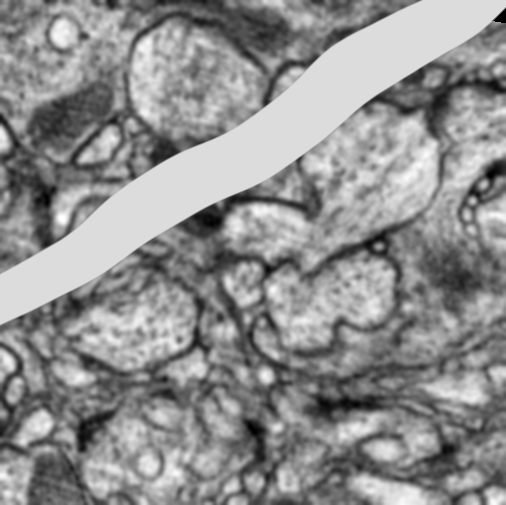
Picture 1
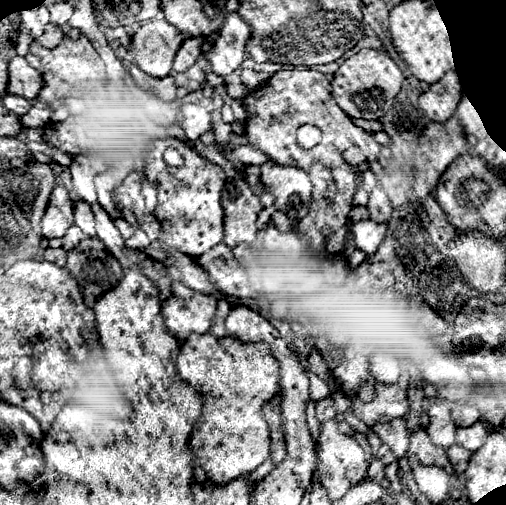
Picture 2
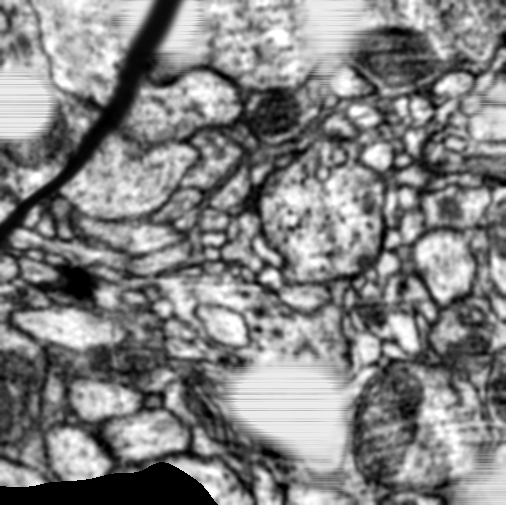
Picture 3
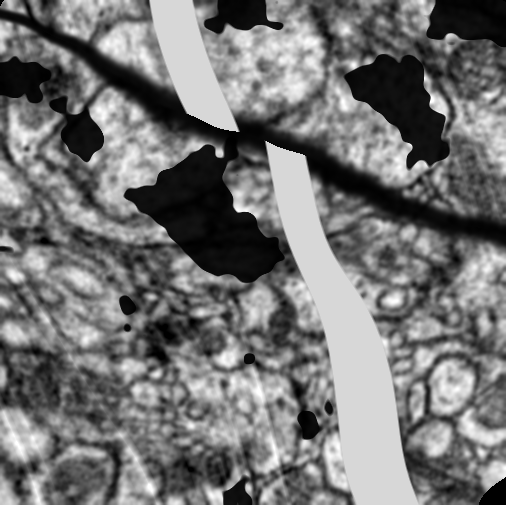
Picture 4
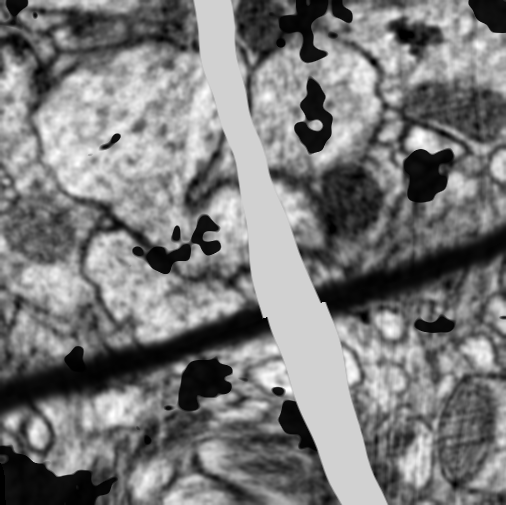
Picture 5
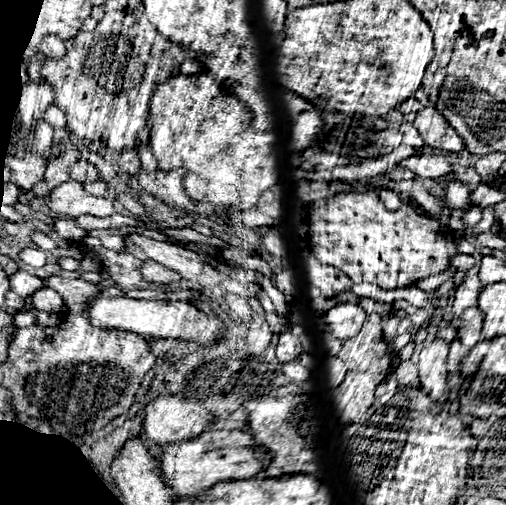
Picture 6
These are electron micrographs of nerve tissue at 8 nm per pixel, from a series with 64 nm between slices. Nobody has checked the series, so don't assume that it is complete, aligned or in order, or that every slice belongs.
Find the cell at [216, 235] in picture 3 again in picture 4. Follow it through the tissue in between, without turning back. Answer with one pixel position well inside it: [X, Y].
[181, 285]

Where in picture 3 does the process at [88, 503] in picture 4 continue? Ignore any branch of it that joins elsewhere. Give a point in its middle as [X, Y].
[138, 438]

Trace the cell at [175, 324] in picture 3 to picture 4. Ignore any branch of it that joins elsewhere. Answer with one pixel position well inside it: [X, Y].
[133, 369]

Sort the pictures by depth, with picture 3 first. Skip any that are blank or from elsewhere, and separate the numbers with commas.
3, 5, 6, 1, 2, 4

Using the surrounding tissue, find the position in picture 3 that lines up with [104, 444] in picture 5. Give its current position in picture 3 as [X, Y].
[22, 349]

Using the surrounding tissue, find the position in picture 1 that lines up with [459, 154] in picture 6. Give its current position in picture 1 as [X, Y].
[77, 169]

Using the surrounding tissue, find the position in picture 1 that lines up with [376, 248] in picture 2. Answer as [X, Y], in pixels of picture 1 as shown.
[267, 488]

